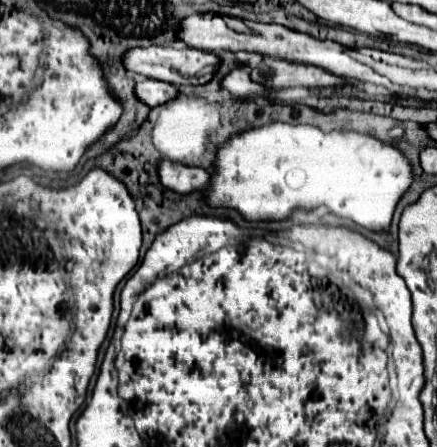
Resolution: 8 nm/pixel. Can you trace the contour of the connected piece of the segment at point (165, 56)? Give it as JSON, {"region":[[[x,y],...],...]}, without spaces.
{"region":[[[137,47],[137,49],[129,49],[129,53],[125,53],[125,69],[129,69],[131,75],[143,75],[147,79],[165,81],[175,87],[203,85],[203,83],[211,81],[217,65],[219,65],[219,59],[213,53],[205,53],[205,51],[197,51],[197,49],[189,49],[189,47],[181,47],[181,49]]]}

